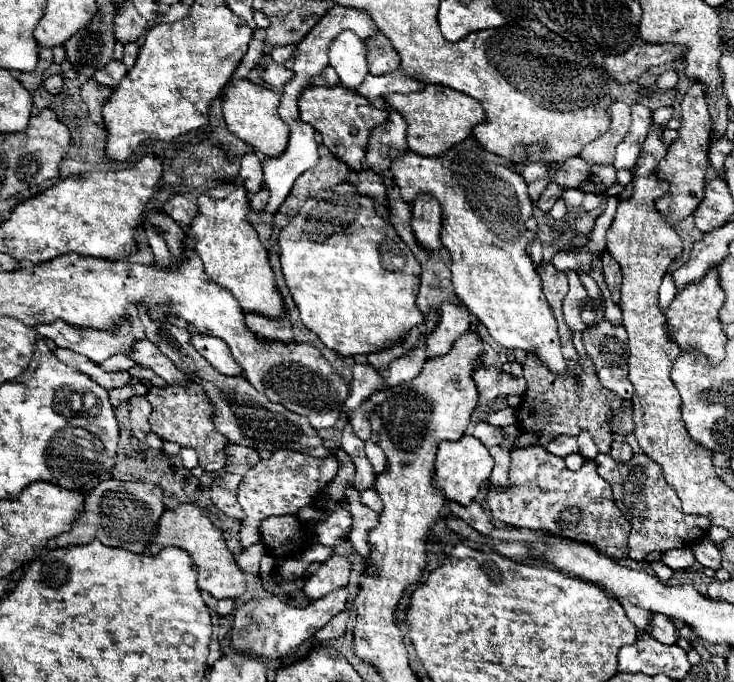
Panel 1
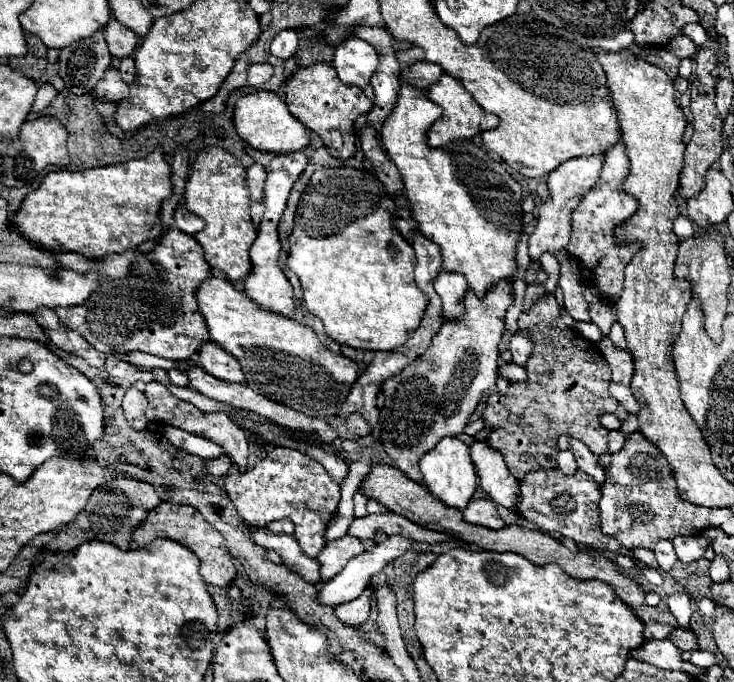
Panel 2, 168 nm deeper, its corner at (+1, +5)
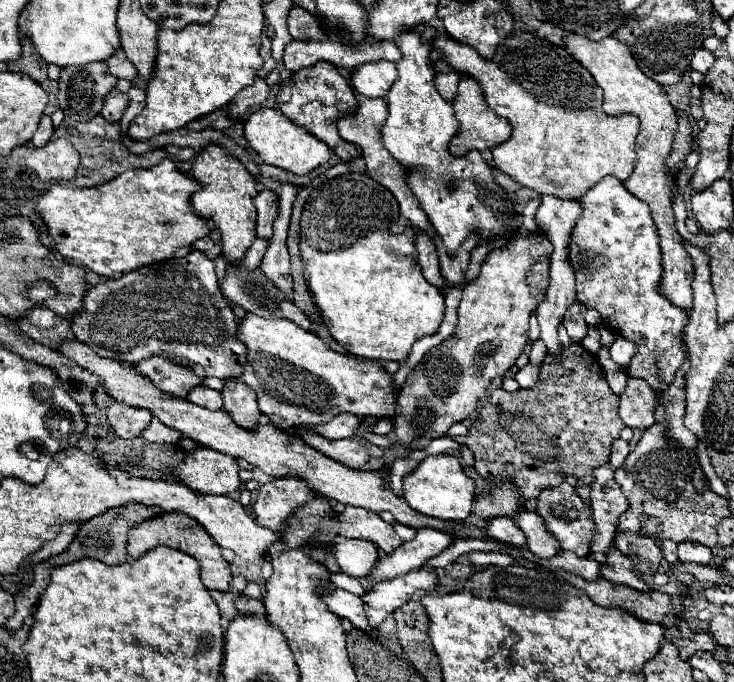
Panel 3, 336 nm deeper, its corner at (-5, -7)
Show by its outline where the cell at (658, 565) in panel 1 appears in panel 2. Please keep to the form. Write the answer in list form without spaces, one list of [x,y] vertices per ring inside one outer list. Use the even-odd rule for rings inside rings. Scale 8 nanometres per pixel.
[[[641,548],[641,550],[631,550],[631,554],[633,554],[637,560],[645,562],[649,568],[659,568],[659,564],[657,564],[657,560],[655,560],[655,554],[653,554],[651,550],[645,550],[645,548]]]

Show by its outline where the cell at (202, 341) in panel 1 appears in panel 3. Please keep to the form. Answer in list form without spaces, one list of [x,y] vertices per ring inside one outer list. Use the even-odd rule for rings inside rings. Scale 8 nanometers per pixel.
[[[225,380],[225,390],[223,390],[223,400],[225,406],[223,410],[235,420],[245,430],[255,430],[259,424],[259,408],[257,408],[257,398],[255,392],[243,384],[241,380]]]

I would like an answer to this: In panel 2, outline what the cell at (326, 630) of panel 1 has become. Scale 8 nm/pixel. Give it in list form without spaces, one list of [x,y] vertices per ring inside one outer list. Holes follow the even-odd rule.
[[[371,586],[367,588],[367,592],[363,592],[359,598],[347,602],[347,604],[341,604],[335,608],[335,614],[337,618],[343,622],[343,624],[349,624],[349,626],[357,626],[357,624],[363,624],[369,616],[369,600],[371,600]]]

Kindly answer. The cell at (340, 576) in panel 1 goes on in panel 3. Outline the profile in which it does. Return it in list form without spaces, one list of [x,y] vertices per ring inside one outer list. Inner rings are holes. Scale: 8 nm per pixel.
[[[337,540],[335,542],[335,558],[345,574],[361,578],[371,572],[375,560],[379,560],[377,546],[369,540]]]

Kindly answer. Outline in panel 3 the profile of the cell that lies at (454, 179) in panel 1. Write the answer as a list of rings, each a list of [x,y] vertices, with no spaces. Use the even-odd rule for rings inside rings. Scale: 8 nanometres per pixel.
[[[403,30],[395,44],[401,50],[401,60],[395,62],[399,78],[387,94],[389,116],[381,130],[383,144],[403,166],[409,168],[409,188],[419,198],[419,204],[427,212],[437,234],[443,238],[447,252],[455,254],[459,244],[471,232],[477,232],[483,240],[517,234],[515,204],[509,202],[505,190],[495,184],[491,168],[485,164],[483,156],[477,150],[459,158],[449,154],[449,142],[459,126],[453,114],[453,104],[441,98],[433,84],[435,70],[429,58],[433,44],[423,40],[415,30]]]

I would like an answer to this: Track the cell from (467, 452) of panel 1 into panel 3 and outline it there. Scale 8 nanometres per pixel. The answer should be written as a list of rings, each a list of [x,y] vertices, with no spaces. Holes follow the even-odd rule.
[[[437,454],[419,462],[419,466],[403,478],[403,498],[413,510],[425,516],[439,520],[465,520],[475,502],[475,484],[465,476],[455,456]]]

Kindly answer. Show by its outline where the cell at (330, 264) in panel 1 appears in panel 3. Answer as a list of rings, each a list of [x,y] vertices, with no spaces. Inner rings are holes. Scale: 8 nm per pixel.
[[[357,172],[325,180],[313,188],[301,216],[301,256],[305,262],[305,278],[323,322],[331,336],[349,354],[367,360],[405,362],[413,342],[435,334],[443,320],[445,298],[421,274],[415,230],[403,230],[401,234],[389,230],[397,218],[399,204],[395,196],[371,176]]]

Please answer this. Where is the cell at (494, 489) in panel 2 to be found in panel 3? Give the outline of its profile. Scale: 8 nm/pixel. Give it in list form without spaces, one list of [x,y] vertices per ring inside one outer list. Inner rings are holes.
[[[523,508],[513,520],[525,532],[525,536],[527,536],[527,548],[535,556],[539,556],[539,558],[551,558],[551,556],[561,554],[559,542],[547,532],[547,526],[543,524],[543,518],[537,512],[531,512],[531,510]]]

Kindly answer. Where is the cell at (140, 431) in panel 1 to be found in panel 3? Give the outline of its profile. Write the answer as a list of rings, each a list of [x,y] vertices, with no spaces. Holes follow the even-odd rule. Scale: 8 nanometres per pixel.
[[[111,402],[107,408],[107,422],[119,438],[137,438],[147,428],[151,412],[143,408],[131,408],[125,404]]]

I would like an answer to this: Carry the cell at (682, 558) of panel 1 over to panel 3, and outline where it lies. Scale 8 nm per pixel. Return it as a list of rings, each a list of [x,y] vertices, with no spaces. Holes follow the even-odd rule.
[[[681,542],[679,544],[679,560],[681,562],[697,562],[697,564],[711,564],[713,554],[711,548],[697,544],[697,542]]]

